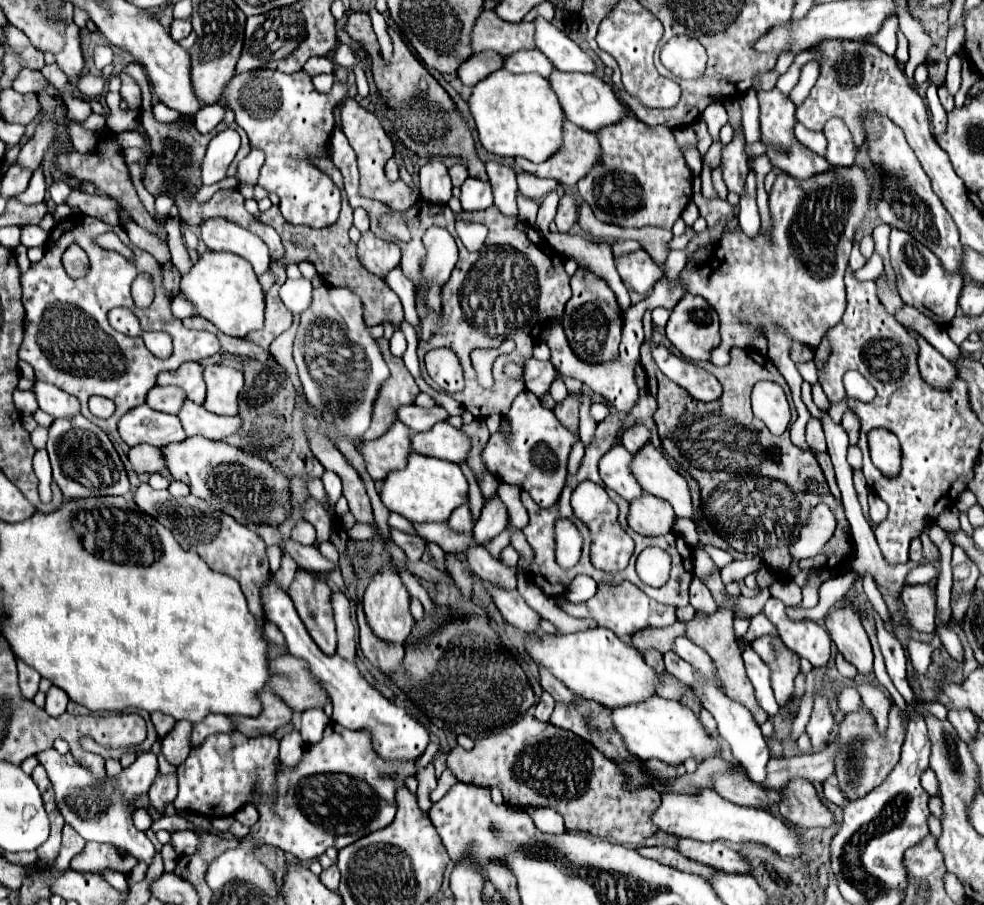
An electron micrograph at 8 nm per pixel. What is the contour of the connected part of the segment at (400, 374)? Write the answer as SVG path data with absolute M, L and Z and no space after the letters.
M381 338L377 342L379 342L383 358L391 370L391 378L383 384L383 388L377 396L377 402L373 406L373 420L365 434L365 440L375 440L375 438L383 436L397 420L397 408L405 406L405 404L413 404L419 394L419 386L415 384L413 376L405 368L403 360L395 358L389 352L389 340Z

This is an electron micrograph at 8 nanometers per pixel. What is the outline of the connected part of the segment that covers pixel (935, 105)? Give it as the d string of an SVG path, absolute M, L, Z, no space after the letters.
M931 84L927 88L927 104L929 104L929 110L931 110L931 122L933 122L933 132L935 136L939 136L943 130L945 130L945 122L947 122L947 114L937 98L937 86Z

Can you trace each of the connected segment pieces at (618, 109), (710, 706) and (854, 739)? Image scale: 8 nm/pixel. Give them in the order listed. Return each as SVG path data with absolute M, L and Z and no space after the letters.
M555 70L551 74L549 82L551 82L551 88L555 90L555 94L559 96L559 102L563 106L567 120L581 126L587 132L599 132L601 128L617 124L623 116L629 114L627 106L615 96L613 88L607 82L603 82L601 78L597 78L595 74L567 74L567 72Z
M665 654L665 668L669 674L673 674L675 678L679 678L681 682L685 682L691 690L695 690L695 694L699 696L703 708L707 708L719 726L719 734L721 738L725 738L733 750L735 760L747 770L747 774L751 776L751 780L755 780L757 784L761 780L765 780L765 766L769 760L769 748L767 748L767 740L763 740L761 728L757 726L757 722L753 720L751 712L741 706L739 702L731 700L721 688L717 688L715 684L707 684L707 680L699 680L699 676L695 676L695 670L691 668L691 664L687 664L683 658L679 658L677 654Z
M867 708L845 714L845 718L839 722L839 730L835 738L839 740L839 756L835 756L835 776L847 800L857 800L859 796L865 796L867 792L877 788L899 762L901 744L905 740L905 728L903 728L901 710L899 708L893 710L895 712L889 712L889 726L885 732L877 728L877 722Z

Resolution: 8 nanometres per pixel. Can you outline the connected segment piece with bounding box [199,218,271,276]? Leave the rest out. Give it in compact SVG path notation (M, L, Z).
M225 218L205 220L199 228L201 228L201 238L209 250L233 252L233 254L249 260L253 264L257 276L269 268L269 262L271 262L269 248L253 232L249 232Z

